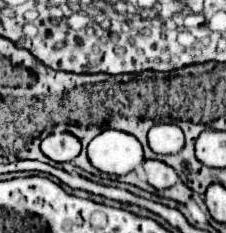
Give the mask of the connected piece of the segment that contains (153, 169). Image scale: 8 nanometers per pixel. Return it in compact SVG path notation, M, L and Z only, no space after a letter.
M144 161L144 169L146 169L146 175L148 175L148 183L156 191L174 187L178 183L176 171L172 167L168 167L166 163L162 163L162 161Z

